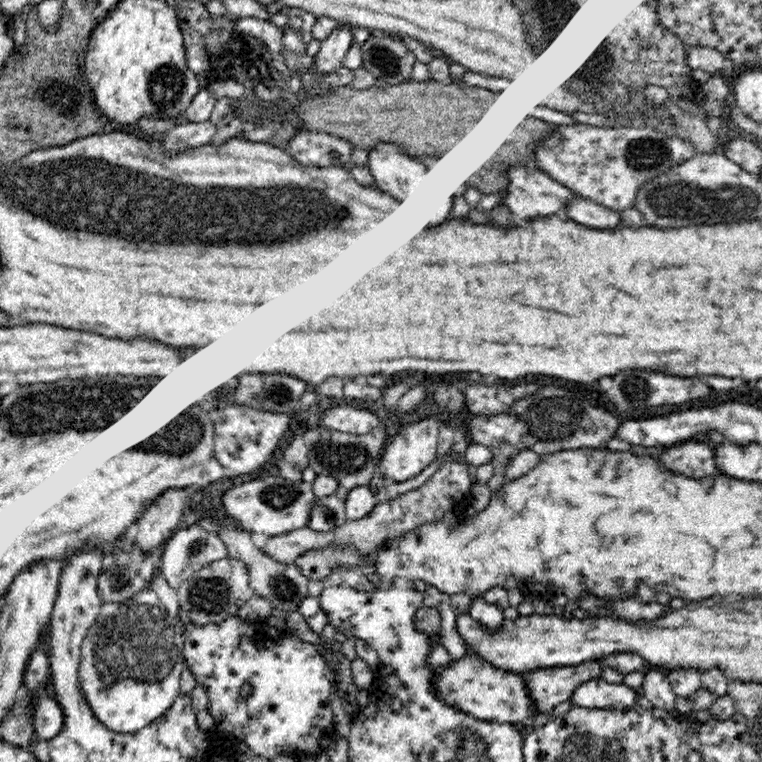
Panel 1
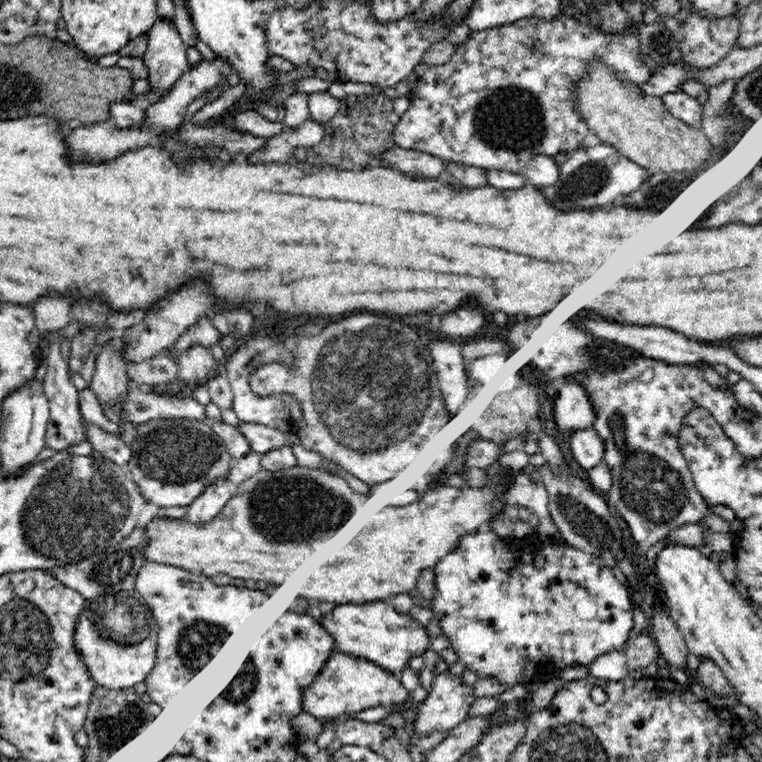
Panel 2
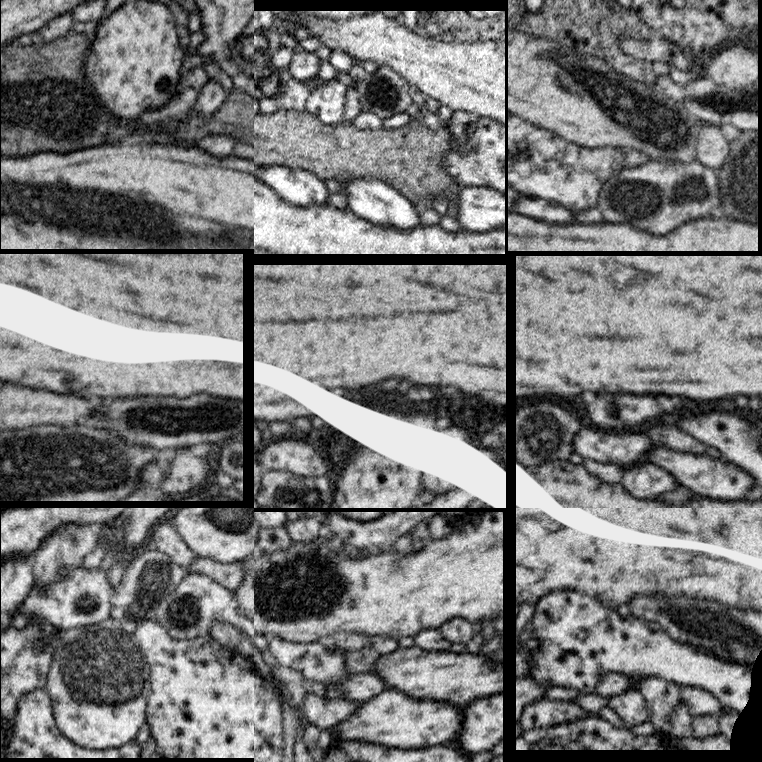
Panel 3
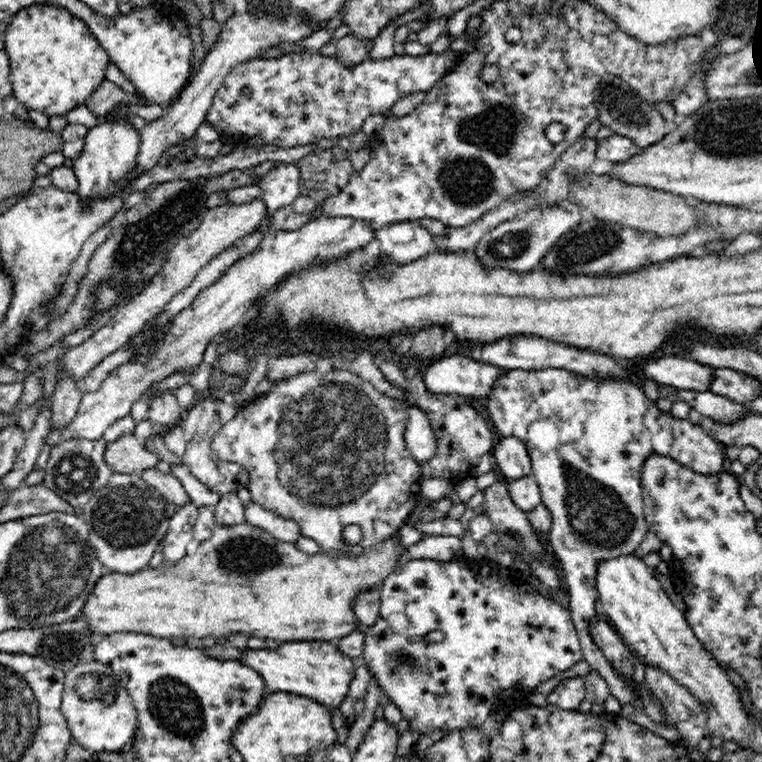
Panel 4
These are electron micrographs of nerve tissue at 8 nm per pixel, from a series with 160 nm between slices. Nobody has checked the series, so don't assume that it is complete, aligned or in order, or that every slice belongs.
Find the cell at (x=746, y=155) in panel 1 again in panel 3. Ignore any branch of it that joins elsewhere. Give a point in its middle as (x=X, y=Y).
(x=714, y=147)

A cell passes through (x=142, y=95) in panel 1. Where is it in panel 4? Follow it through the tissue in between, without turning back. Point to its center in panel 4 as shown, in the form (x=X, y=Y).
(x=56, y=64)

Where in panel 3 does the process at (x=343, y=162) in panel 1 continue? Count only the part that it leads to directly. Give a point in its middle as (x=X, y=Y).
(x=295, y=186)

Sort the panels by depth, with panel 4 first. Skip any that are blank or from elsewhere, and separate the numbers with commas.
4, 2, 3, 1

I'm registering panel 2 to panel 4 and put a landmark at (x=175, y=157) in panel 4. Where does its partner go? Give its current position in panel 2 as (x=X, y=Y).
(x=217, y=89)

